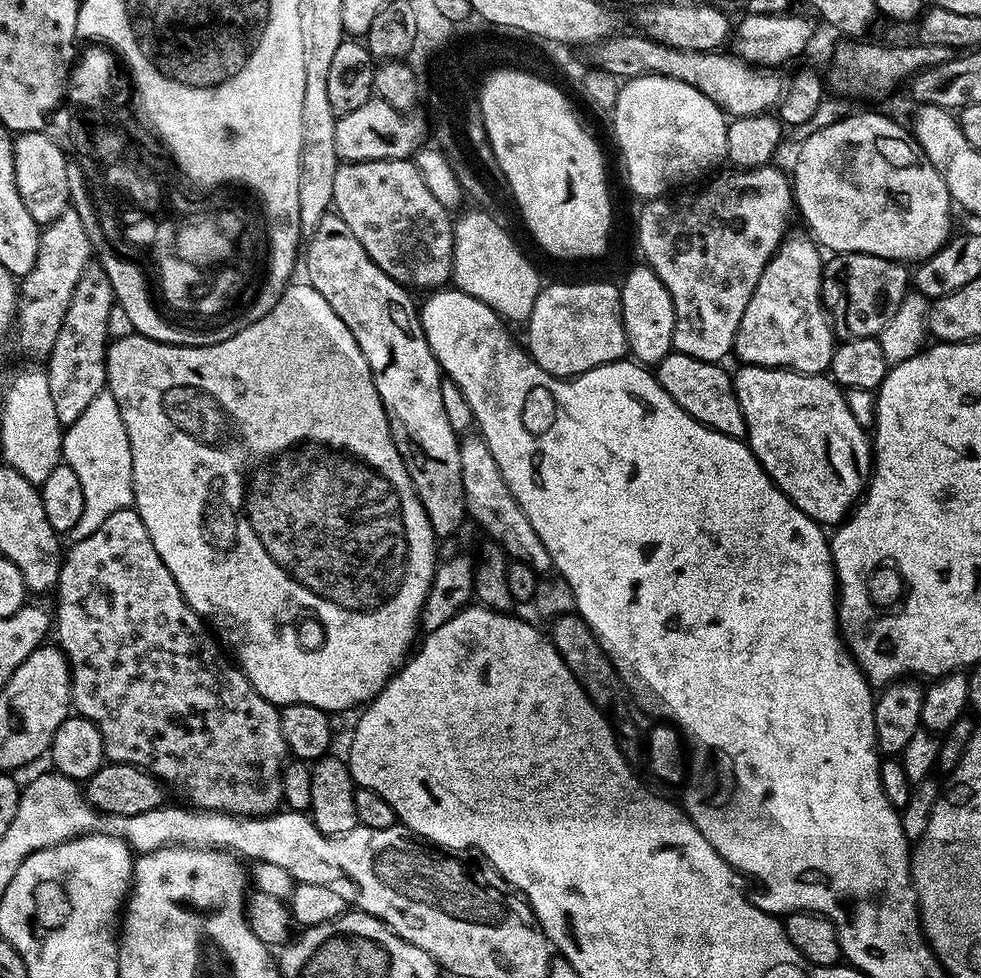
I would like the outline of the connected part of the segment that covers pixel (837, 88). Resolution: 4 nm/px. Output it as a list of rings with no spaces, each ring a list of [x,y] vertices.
[[[852,38],[845,39],[843,42],[840,43],[844,44],[838,45],[837,48],[834,49],[832,52],[832,69],[829,70],[828,76],[826,75],[826,84],[827,87],[831,89],[831,91],[835,93],[837,97],[843,98],[853,98],[852,96],[869,96],[869,98],[872,100],[880,100],[883,98],[883,96],[890,95],[891,92],[899,86],[899,84],[907,85],[909,81],[911,81],[912,77],[916,75],[917,72],[922,72],[926,68],[933,68],[934,66],[938,66],[942,62],[950,62],[953,60],[954,57],[956,57],[956,55],[958,55],[957,49],[954,49],[952,47],[938,46],[937,44],[921,44],[919,42],[913,42],[913,44],[910,44],[907,47],[905,47],[902,44],[898,44],[890,48],[887,48],[887,46],[884,44],[860,44],[864,42],[857,42],[855,39]]]

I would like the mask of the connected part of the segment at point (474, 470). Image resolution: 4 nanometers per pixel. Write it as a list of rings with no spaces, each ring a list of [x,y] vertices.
[[[468,434],[460,440],[460,457],[462,458],[462,490],[464,491],[464,506],[469,517],[476,519],[478,527],[482,528],[493,543],[504,551],[505,556],[512,560],[530,566],[538,574],[548,574],[553,571],[552,559],[542,546],[542,538],[530,526],[530,518],[522,514],[522,506],[510,494],[510,486],[506,486],[506,478],[502,478],[502,470],[498,470],[498,462],[494,462],[494,454],[490,454],[490,446],[483,436]]]

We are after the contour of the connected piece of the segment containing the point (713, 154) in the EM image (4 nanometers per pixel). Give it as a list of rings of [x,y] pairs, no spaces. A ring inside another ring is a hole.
[[[639,76],[625,80],[619,85],[610,117],[620,156],[628,171],[628,184],[636,196],[663,197],[676,190],[671,188],[688,184],[699,176],[707,177],[721,167],[720,163],[725,163],[728,154],[726,113],[710,102],[702,90],[686,82],[665,76]]]

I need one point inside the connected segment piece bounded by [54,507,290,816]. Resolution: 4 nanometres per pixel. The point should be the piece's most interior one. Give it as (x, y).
(145, 670)

